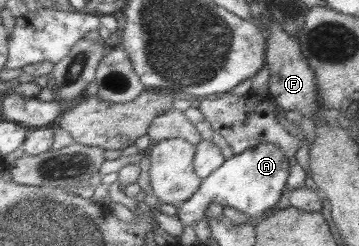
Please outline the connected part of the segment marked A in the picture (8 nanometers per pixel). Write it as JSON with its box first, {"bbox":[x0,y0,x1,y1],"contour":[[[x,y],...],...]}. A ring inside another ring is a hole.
{"bbox":[176,143,289,226],"contour":[[[261,143],[249,147],[241,154],[224,159],[222,166],[203,179],[193,197],[178,207],[179,214],[176,217],[183,226],[193,226],[195,222],[206,217],[209,204],[221,204],[223,208],[231,206],[239,212],[245,212],[255,224],[265,217],[267,210],[273,210],[279,203],[289,176],[287,155],[276,144]]]}

